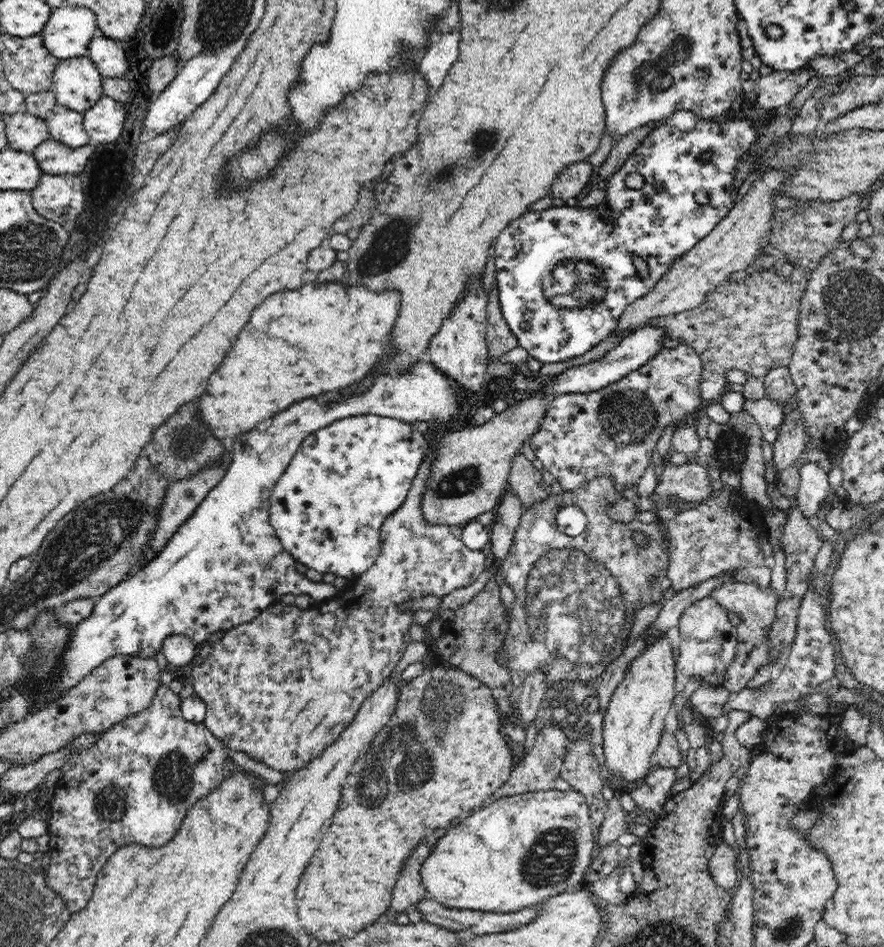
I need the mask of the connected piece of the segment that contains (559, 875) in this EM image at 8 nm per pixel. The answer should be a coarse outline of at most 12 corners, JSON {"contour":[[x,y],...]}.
{"contour":[[585,796],[502,797],[440,838],[426,896],[497,913],[585,883]]}

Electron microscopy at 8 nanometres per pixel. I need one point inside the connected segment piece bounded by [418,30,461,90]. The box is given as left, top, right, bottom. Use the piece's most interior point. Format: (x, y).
(440, 56)

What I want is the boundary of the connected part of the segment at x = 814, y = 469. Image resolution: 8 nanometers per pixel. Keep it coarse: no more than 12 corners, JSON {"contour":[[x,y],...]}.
{"contour":[[817,463],[799,468],[802,517],[816,516],[828,496],[827,473]]}

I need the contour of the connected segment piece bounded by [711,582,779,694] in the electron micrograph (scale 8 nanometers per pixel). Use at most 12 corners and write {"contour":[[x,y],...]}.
{"contour":[[724,584],[711,598],[742,621],[722,687],[736,694],[773,669],[768,635],[779,597],[771,586]]}

